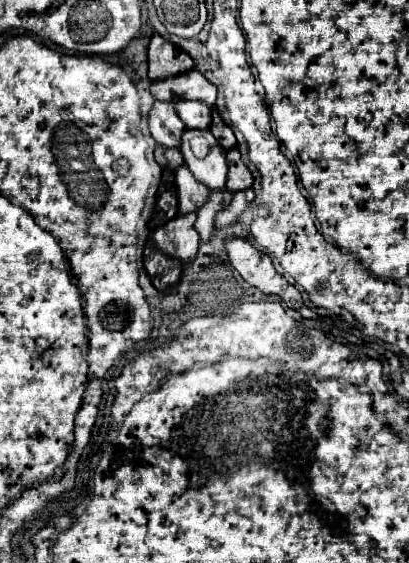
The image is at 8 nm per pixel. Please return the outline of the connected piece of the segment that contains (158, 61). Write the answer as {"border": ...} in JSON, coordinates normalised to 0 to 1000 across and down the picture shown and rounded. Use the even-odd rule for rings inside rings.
{"border":[[[384,57],[369,64],[359,99],[364,99],[364,139],[369,142],[428,135],[477,117],[457,92],[447,92],[443,85],[433,85],[428,78],[389,64]]]}

